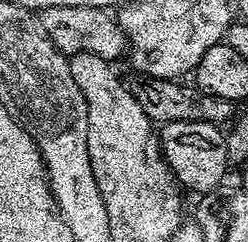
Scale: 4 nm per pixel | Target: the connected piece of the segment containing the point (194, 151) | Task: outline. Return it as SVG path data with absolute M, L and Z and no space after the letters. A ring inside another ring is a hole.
M166 123L158 129L158 148L162 160L172 172L173 178L185 190L203 195L225 184L230 168L228 139L225 130L216 123Z

